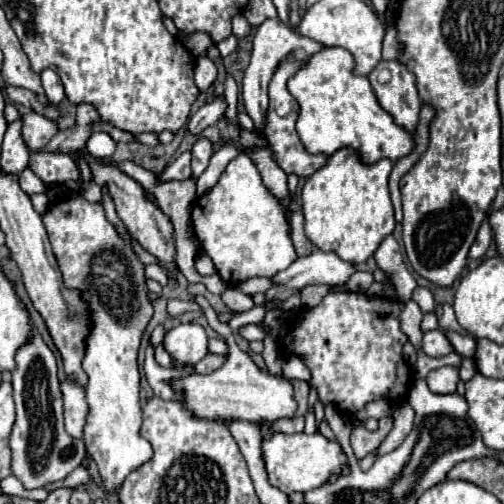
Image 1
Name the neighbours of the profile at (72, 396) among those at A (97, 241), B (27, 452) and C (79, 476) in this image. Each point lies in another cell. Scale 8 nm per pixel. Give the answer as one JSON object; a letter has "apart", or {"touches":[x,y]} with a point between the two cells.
{"A":{"touches":[87,411]},"B":{"touches":[63,415]},"C":"apart"}

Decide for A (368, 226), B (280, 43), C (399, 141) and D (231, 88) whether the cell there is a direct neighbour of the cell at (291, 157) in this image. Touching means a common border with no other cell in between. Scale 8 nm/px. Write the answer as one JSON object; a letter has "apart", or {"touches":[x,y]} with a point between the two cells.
{"A":{"touches":[319,169]},"B":{"touches":[268,96]},"C":{"touches":[298,114]},"D":"apart"}

